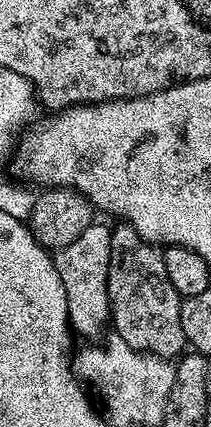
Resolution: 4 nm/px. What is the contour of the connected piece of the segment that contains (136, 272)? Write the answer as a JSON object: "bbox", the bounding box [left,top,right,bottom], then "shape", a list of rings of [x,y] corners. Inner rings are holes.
{"bbox":[107,226,187,359],"shape":[[[117,226],[112,229],[107,280],[112,329],[137,351],[174,359],[184,351],[187,344],[182,330],[183,299],[175,292],[167,277],[164,251],[156,243],[139,236],[133,226]]]}

